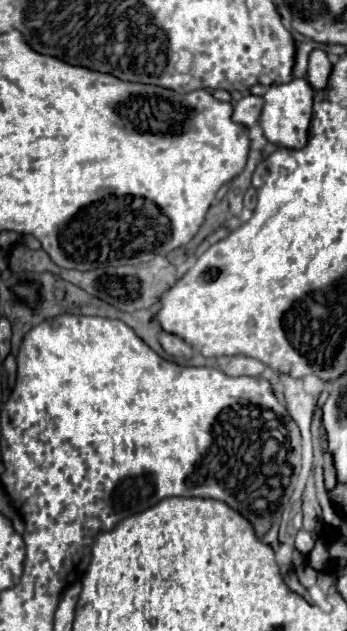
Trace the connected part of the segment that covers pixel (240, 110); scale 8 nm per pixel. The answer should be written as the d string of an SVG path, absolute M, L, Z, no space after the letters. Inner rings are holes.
M246 95L246 97L242 97L242 99L234 105L232 121L240 123L240 125L246 125L246 127L256 125L258 119L260 119L260 113L262 113L262 105L264 105L264 99L262 99L262 97L256 97L256 95Z

